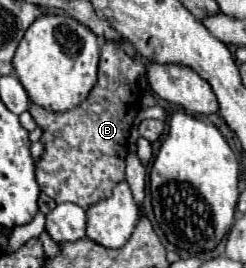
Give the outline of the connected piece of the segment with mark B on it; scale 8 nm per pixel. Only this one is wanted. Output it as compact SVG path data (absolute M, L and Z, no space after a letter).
M106 41L100 51L98 81L82 105L66 113L50 113L38 105L28 109L42 129L40 143L44 145L44 155L36 163L36 179L42 193L56 203L76 203L82 209L112 195L114 185L124 179L126 143L140 111L142 89L138 79L142 75L144 65L140 61L128 57L118 43Z

